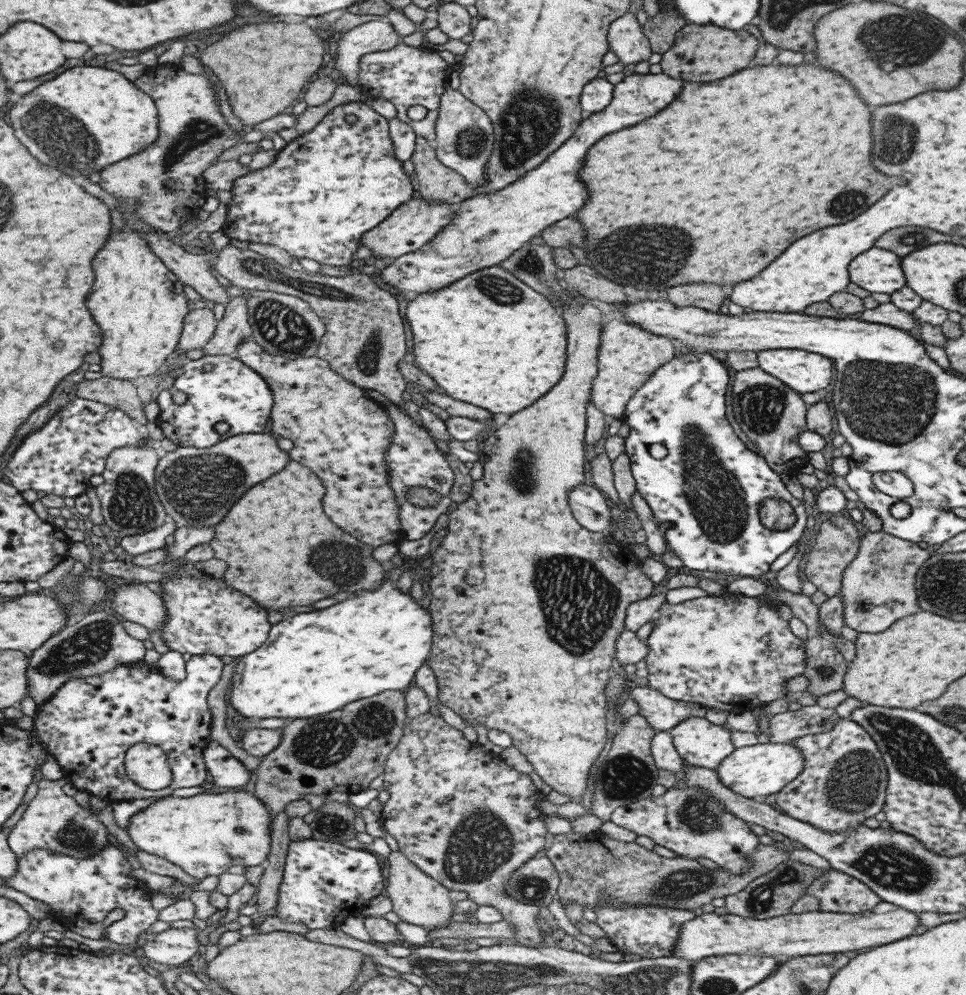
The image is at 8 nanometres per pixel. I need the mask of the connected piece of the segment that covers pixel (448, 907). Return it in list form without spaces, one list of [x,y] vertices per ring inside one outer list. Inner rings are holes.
[[[399,850],[390,851],[385,863],[388,870],[387,879],[384,880],[385,894],[391,901],[392,911],[399,919],[407,924],[421,926],[427,932],[447,928],[451,916],[457,912],[454,902],[447,896],[449,890],[421,872],[421,869]]]

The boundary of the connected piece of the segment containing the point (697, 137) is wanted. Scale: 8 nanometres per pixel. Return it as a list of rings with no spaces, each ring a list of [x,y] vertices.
[[[759,66],[739,70],[723,80],[701,82],[701,84],[685,84],[677,100],[631,128],[623,128],[609,136],[603,136],[585,152],[585,160],[579,172],[579,180],[585,184],[589,198],[585,206],[575,212],[577,222],[585,230],[584,252],[586,264],[597,274],[604,276],[611,282],[622,286],[648,287],[650,290],[671,286],[691,284],[693,282],[706,282],[707,284],[734,285],[743,280],[749,280],[757,272],[761,272],[769,262],[773,262],[779,252],[783,252],[793,240],[815,232],[825,226],[843,224],[855,216],[859,216],[865,208],[869,208],[875,200],[879,200],[889,188],[897,184],[897,178],[885,178],[869,164],[869,112],[849,88],[841,76],[813,68],[813,66]]]

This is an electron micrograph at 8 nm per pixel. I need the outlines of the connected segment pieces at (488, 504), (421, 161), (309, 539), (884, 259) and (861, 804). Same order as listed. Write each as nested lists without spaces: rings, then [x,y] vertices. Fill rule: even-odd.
[[[569,290],[569,291],[571,291],[571,292],[572,292],[572,296],[570,296],[570,298],[566,298],[566,300],[564,300],[564,302],[562,302],[562,308],[561,308],[561,310],[559,310],[559,312],[560,312],[560,314],[561,314],[561,316],[562,316],[562,317],[563,317],[563,320],[564,320],[564,322],[565,322],[565,326],[566,326],[566,332],[567,332],[567,336],[566,336],[566,338],[567,338],[567,362],[565,362],[565,374],[563,374],[563,376],[561,376],[561,380],[559,380],[559,382],[557,382],[557,384],[555,384],[555,386],[553,386],[553,388],[551,388],[551,390],[549,390],[549,392],[547,392],[547,394],[545,394],[545,396],[541,396],[541,400],[537,400],[537,402],[533,402],[533,404],[531,404],[531,406],[527,406],[527,408],[523,408],[523,409],[522,409],[522,410],[521,410],[521,411],[520,411],[520,412],[519,412],[519,411],[518,411],[518,412],[515,412],[515,414],[512,414],[512,415],[509,415],[509,419],[508,419],[508,420],[507,420],[507,422],[505,422],[505,424],[503,424],[503,426],[499,426],[499,428],[497,428],[497,430],[496,430],[496,429],[495,429],[495,430],[493,430],[493,431],[492,431],[492,432],[491,432],[491,434],[489,434],[489,435],[488,435],[488,436],[487,436],[487,438],[486,438],[486,439],[485,439],[485,440],[480,440],[480,447],[481,447],[481,462],[482,462],[482,467],[483,467],[483,476],[481,476],[481,478],[479,478],[479,480],[477,480],[477,481],[473,481],[473,482],[472,482],[472,488],[471,488],[471,493],[469,493],[469,496],[468,496],[468,497],[467,497],[467,498],[466,498],[466,499],[465,499],[465,500],[464,500],[464,501],[462,501],[462,502],[461,502],[461,503],[454,503],[454,505],[453,505],[453,507],[452,507],[452,509],[450,509],[450,510],[449,510],[449,512],[448,512],[448,513],[447,513],[447,516],[446,516],[446,517],[447,517],[447,526],[446,526],[446,528],[447,528],[447,532],[446,532],[446,535],[445,535],[445,536],[443,536],[443,539],[442,539],[442,542],[441,542],[441,543],[440,543],[440,544],[439,544],[439,546],[438,546],[438,547],[437,547],[437,549],[436,549],[436,550],[435,550],[435,551],[434,551],[434,552],[433,552],[433,553],[430,553],[430,552],[427,552],[427,554],[425,554],[425,556],[423,556],[423,557],[421,557],[421,559],[415,559],[415,560],[407,560],[407,562],[406,562],[406,563],[405,563],[405,567],[406,567],[406,568],[407,568],[407,569],[409,569],[409,570],[411,570],[411,572],[412,572],[412,574],[413,574],[413,579],[415,579],[415,578],[417,578],[417,572],[419,572],[419,578],[421,578],[421,583],[422,583],[422,578],[423,578],[423,576],[425,576],[425,574],[426,574],[426,573],[427,573],[427,570],[428,570],[428,571],[429,571],[429,581],[428,581],[428,582],[427,582],[427,586],[429,586],[429,590],[430,590],[430,591],[431,591],[431,594],[432,594],[432,597],[431,597],[431,600],[430,600],[430,603],[429,603],[429,605],[428,605],[428,610],[429,610],[429,611],[430,611],[430,617],[431,617],[431,620],[432,620],[432,643],[431,643],[431,646],[430,646],[430,651],[429,651],[429,652],[428,652],[428,657],[427,657],[427,658],[426,658],[426,664],[427,664],[427,666],[429,666],[429,668],[431,668],[431,670],[432,670],[432,672],[433,672],[433,676],[434,676],[434,678],[435,678],[435,682],[437,682],[437,700],[439,700],[439,702],[441,702],[441,704],[443,704],[443,706],[447,706],[447,708],[449,708],[449,710],[453,710],[453,712],[455,712],[455,714],[459,714],[459,716],[460,716],[460,717],[461,717],[461,718],[462,718],[462,720],[463,720],[463,721],[464,721],[464,722],[470,722],[470,724],[480,724],[480,725],[481,725],[481,726],[484,726],[484,727],[485,727],[485,728],[486,728],[486,729],[487,729],[487,730],[491,730],[491,729],[492,729],[492,728],[493,728],[493,729],[495,729],[495,730],[500,730],[500,731],[501,731],[501,732],[505,732],[505,733],[507,733],[507,734],[508,734],[508,735],[509,735],[509,736],[510,736],[510,737],[511,737],[511,744],[510,744],[510,746],[511,746],[511,747],[513,747],[513,748],[516,748],[516,749],[517,749],[517,750],[518,750],[518,751],[519,751],[519,752],[520,752],[520,753],[521,753],[521,754],[522,754],[522,755],[523,755],[523,756],[524,756],[524,757],[525,757],[525,760],[527,760],[527,762],[529,762],[529,764],[530,764],[530,765],[531,765],[531,766],[532,766],[532,767],[533,767],[533,771],[534,771],[534,772],[535,772],[535,774],[537,774],[537,776],[539,776],[539,778],[541,778],[541,780],[542,780],[542,781],[543,781],[543,782],[545,782],[545,784],[547,784],[547,785],[549,785],[549,786],[550,786],[550,788],[551,788],[551,789],[553,789],[553,790],[556,790],[556,791],[557,791],[557,792],[560,792],[560,793],[561,793],[561,794],[564,794],[564,795],[567,795],[567,796],[568,796],[568,797],[569,797],[569,798],[570,798],[570,800],[572,800],[572,799],[573,799],[573,798],[579,798],[579,796],[581,796],[581,794],[583,794],[583,792],[585,792],[585,780],[587,780],[587,777],[588,777],[588,772],[589,772],[589,767],[590,767],[590,766],[591,766],[591,764],[593,764],[593,762],[594,762],[594,760],[595,760],[595,758],[597,758],[597,757],[598,757],[598,756],[599,756],[599,752],[601,752],[601,749],[602,749],[602,748],[603,748],[603,746],[605,746],[605,742],[607,742],[607,732],[606,732],[606,731],[605,731],[605,718],[604,718],[604,716],[605,716],[605,702],[606,702],[606,696],[605,696],[605,695],[604,695],[604,691],[605,691],[605,685],[607,685],[607,681],[608,681],[608,680],[609,680],[609,677],[610,677],[610,667],[609,667],[609,666],[611,666],[611,661],[612,661],[612,660],[614,660],[614,656],[613,656],[613,653],[614,653],[614,650],[615,650],[615,645],[616,645],[616,642],[615,642],[615,639],[616,639],[616,638],[617,638],[617,635],[618,635],[618,634],[621,634],[621,631],[623,631],[623,630],[624,630],[624,626],[623,626],[623,623],[624,623],[624,621],[625,621],[625,618],[624,618],[624,614],[625,614],[625,613],[626,613],[626,608],[627,608],[627,606],[629,606],[629,604],[631,604],[631,603],[632,603],[632,602],[635,602],[635,601],[636,601],[636,600],[643,600],[643,599],[644,599],[644,598],[647,598],[647,597],[649,597],[649,596],[650,596],[650,595],[649,595],[649,594],[651,594],[651,590],[653,590],[653,585],[654,585],[654,583],[652,583],[652,582],[651,582],[651,581],[650,581],[650,580],[649,580],[649,579],[648,579],[648,578],[647,578],[647,577],[646,577],[646,576],[645,576],[645,575],[644,575],[644,574],[643,574],[643,572],[641,572],[641,569],[640,569],[640,568],[639,568],[639,560],[637,560],[637,558],[635,558],[635,557],[634,557],[634,556],[633,556],[633,555],[632,555],[632,554],[631,554],[631,550],[630,550],[630,549],[629,549],[629,548],[628,548],[628,547],[627,547],[627,546],[623,546],[623,545],[622,545],[622,544],[619,544],[619,543],[616,543],[616,541],[615,541],[615,540],[614,540],[614,539],[613,539],[613,537],[612,537],[612,535],[611,535],[611,534],[608,534],[608,533],[605,533],[605,532],[591,532],[591,531],[590,531],[590,530],[587,530],[587,529],[586,529],[586,528],[583,528],[583,527],[582,527],[582,526],[581,526],[581,525],[580,525],[580,524],[579,524],[579,523],[578,523],[578,522],[577,522],[577,521],[576,521],[576,520],[575,520],[575,519],[574,519],[574,518],[573,518],[573,515],[572,515],[572,514],[571,514],[571,511],[570,511],[570,509],[569,509],[569,508],[568,508],[568,504],[567,504],[567,503],[566,503],[566,494],[567,494],[567,493],[568,493],[568,491],[569,491],[569,490],[571,490],[571,488],[573,488],[573,487],[575,487],[575,486],[578,486],[578,485],[579,485],[579,484],[582,484],[582,483],[583,483],[583,481],[584,481],[584,478],[585,478],[585,476],[584,476],[584,473],[583,473],[583,464],[585,464],[585,452],[584,452],[584,451],[583,451],[583,445],[584,445],[584,432],[585,432],[585,426],[586,426],[586,421],[585,421],[585,418],[586,418],[586,417],[585,417],[585,410],[586,410],[586,408],[587,408],[587,406],[586,406],[586,404],[587,404],[587,401],[589,401],[589,396],[590,396],[590,390],[591,390],[591,385],[592,385],[592,380],[593,380],[593,379],[594,379],[594,378],[595,378],[595,375],[596,375],[596,372],[597,372],[597,367],[596,367],[596,366],[597,366],[597,363],[596,363],[596,362],[597,362],[597,359],[596,359],[596,358],[597,358],[597,351],[596,351],[596,350],[597,350],[597,347],[598,347],[598,344],[599,344],[599,339],[600,339],[600,338],[599,338],[599,334],[600,334],[600,326],[601,326],[601,325],[602,325],[602,324],[600,324],[600,323],[599,323],[599,322],[601,322],[601,319],[600,319],[600,313],[599,313],[599,309],[597,309],[597,308],[596,308],[596,307],[593,307],[593,306],[592,306],[592,305],[588,305],[588,304],[585,304],[585,303],[584,303],[584,304],[583,304],[583,303],[582,303],[582,304],[580,304],[580,303],[575,303],[575,302],[574,302],[574,298],[577,298],[577,296],[580,296],[580,294],[578,294],[578,292],[575,292],[575,291],[574,291],[574,290]],[[428,557],[429,557],[429,558],[430,558],[430,559],[431,559],[431,566],[429,566],[429,568],[428,568],[428,569],[426,569],[426,570],[425,570],[425,568],[421,568],[421,564],[420,564],[420,563],[419,563],[419,562],[420,562],[420,561],[422,561],[422,560],[424,560],[424,559],[426,559],[426,558],[428,558]],[[469,568],[474,568],[474,569],[472,569],[472,570],[473,570],[473,571],[474,571],[474,572],[475,572],[475,573],[474,573],[474,574],[475,574],[475,575],[476,575],[476,577],[477,577],[477,579],[476,579],[476,583],[475,583],[475,585],[471,585],[471,586],[470,586],[470,585],[467,585],[467,584],[466,584],[466,583],[463,583],[463,576],[464,576],[464,574],[465,574],[465,572],[467,572],[467,570],[469,570]]]
[[[420,136],[415,139],[410,161],[414,168],[411,177],[416,193],[423,200],[455,206],[475,195],[461,175],[436,159],[432,143]]]
[[[289,459],[284,467],[275,476],[249,488],[214,525],[208,546],[213,550],[215,559],[227,564],[221,578],[224,584],[246,594],[259,606],[265,607],[265,610],[305,606],[335,592],[354,593],[361,589],[370,591],[378,587],[383,580],[382,565],[372,559],[371,547],[343,532],[325,516],[322,511],[325,490],[321,481],[309,468],[297,461]]]
[[[871,247],[851,259],[847,267],[848,278],[870,293],[890,295],[906,285],[899,264],[899,258],[892,252]]]
[[[849,718],[839,719],[827,732],[805,734],[790,740],[789,743],[798,748],[804,758],[802,769],[795,779],[790,780],[773,796],[773,808],[823,832],[851,830],[881,810],[885,798],[886,768],[876,744],[856,722]]]

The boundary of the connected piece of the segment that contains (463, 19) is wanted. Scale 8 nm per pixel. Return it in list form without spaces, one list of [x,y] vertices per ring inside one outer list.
[[[447,2],[438,7],[437,11],[437,28],[446,34],[449,39],[460,39],[469,37],[471,30],[471,17],[465,11],[463,6],[453,2]]]

